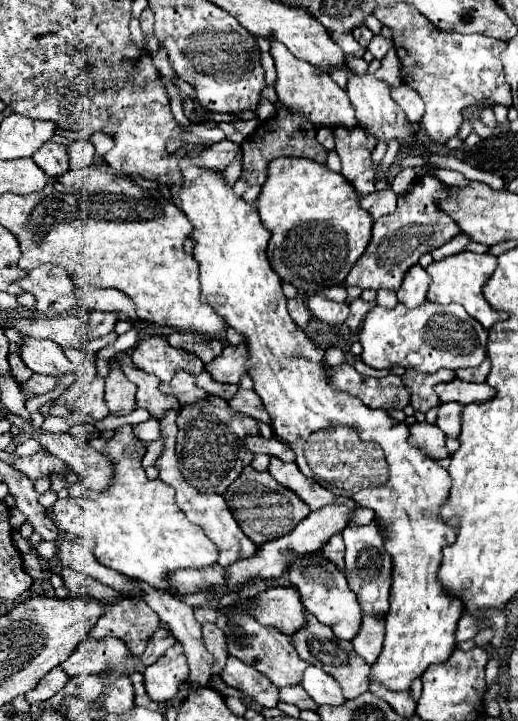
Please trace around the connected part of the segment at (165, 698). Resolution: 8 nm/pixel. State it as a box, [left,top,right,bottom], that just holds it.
[144,645,188,705]

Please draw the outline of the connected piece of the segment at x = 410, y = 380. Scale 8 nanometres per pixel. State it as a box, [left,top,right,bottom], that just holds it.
[402,369,456,413]

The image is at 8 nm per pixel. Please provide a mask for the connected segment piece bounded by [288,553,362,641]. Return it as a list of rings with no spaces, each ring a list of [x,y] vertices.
[[[320,553],[298,557],[288,567],[288,581],[292,587],[300,591],[306,611],[312,613],[320,623],[328,625],[338,637],[350,641],[358,633],[362,621],[362,609],[348,587],[346,575],[332,561],[326,561]]]

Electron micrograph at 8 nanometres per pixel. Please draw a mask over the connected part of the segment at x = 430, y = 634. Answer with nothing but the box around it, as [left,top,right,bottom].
[170,155,464,691]

